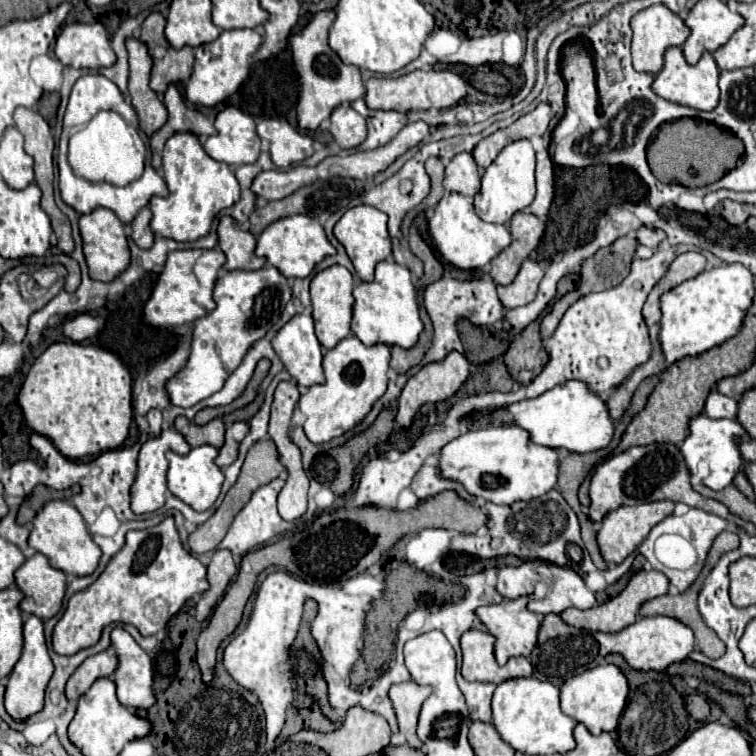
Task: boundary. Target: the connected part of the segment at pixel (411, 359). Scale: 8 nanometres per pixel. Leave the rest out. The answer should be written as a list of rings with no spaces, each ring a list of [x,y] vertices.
[[[423,320],[423,324],[425,324],[425,330],[413,348],[409,348],[409,350],[397,348],[397,346],[391,348],[391,368],[397,374],[405,374],[409,368],[417,366],[423,360],[425,352],[429,350],[431,340],[433,340],[433,324],[431,324],[431,320]]]

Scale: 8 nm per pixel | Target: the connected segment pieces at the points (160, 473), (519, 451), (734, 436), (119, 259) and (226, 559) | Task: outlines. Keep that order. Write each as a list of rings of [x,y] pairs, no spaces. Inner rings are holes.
[[[165,428],[157,438],[149,438],[139,452],[139,462],[137,462],[137,478],[131,490],[131,510],[135,514],[145,514],[145,512],[155,512],[157,508],[161,508],[165,504],[165,494],[167,494],[167,468],[169,462],[165,458],[165,452],[173,450],[181,456],[189,454],[191,446],[187,444],[187,440],[173,428]]]
[[[499,424],[467,430],[439,452],[439,468],[445,478],[461,482],[475,498],[495,504],[533,500],[553,490],[559,476],[557,460],[555,448],[533,444],[533,440],[529,440],[529,432],[523,428]]]
[[[701,414],[691,422],[689,434],[681,444],[681,452],[685,456],[685,462],[687,462],[687,468],[691,470],[691,474],[697,474],[697,468],[699,468],[701,460],[707,462],[709,464],[709,476],[705,478],[703,484],[709,486],[711,490],[723,490],[733,482],[735,474],[743,466],[739,440],[749,440],[749,436],[747,436],[745,428],[737,420],[729,420],[729,418],[713,420],[709,416]]]
[[[97,208],[91,214],[85,214],[79,218],[79,230],[83,236],[83,252],[89,266],[89,276],[99,282],[113,282],[119,274],[123,274],[129,268],[129,244],[127,236],[123,232],[123,222],[115,216],[113,210]]]
[[[217,550],[211,558],[211,564],[207,566],[207,580],[209,590],[201,594],[201,600],[197,602],[197,620],[203,622],[215,608],[215,604],[223,598],[229,582],[237,574],[237,564],[233,560],[233,554],[229,550]]]

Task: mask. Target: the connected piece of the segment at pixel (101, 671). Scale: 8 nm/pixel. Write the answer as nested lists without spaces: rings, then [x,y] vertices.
[[[105,650],[95,656],[89,656],[67,680],[67,686],[65,686],[67,698],[77,702],[97,678],[113,676],[115,670],[117,670],[117,654],[113,650]]]

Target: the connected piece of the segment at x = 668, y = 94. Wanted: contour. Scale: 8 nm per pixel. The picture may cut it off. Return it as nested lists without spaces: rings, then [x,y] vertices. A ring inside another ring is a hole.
[[[669,48],[665,52],[665,66],[653,82],[653,90],[655,90],[655,94],[659,94],[661,98],[665,98],[669,102],[691,106],[697,110],[713,110],[719,102],[717,82],[719,82],[719,68],[717,68],[717,62],[713,60],[711,52],[705,52],[701,56],[701,60],[695,66],[691,66],[691,64],[687,64],[681,48]]]

